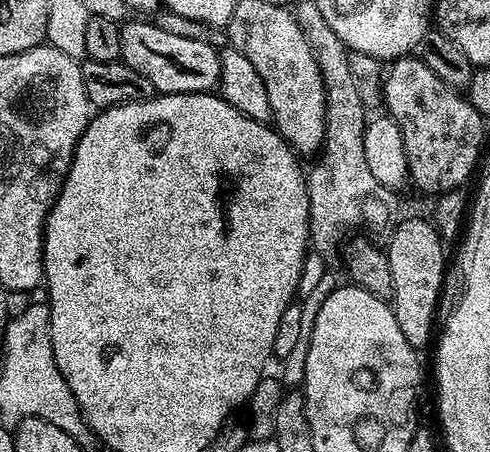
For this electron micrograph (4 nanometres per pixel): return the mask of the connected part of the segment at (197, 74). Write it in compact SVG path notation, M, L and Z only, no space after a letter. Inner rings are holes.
M154 21L133 22L120 25L122 61L133 72L141 72L159 94L206 94L218 87L223 76L220 51L201 40L173 36L155 25Z

